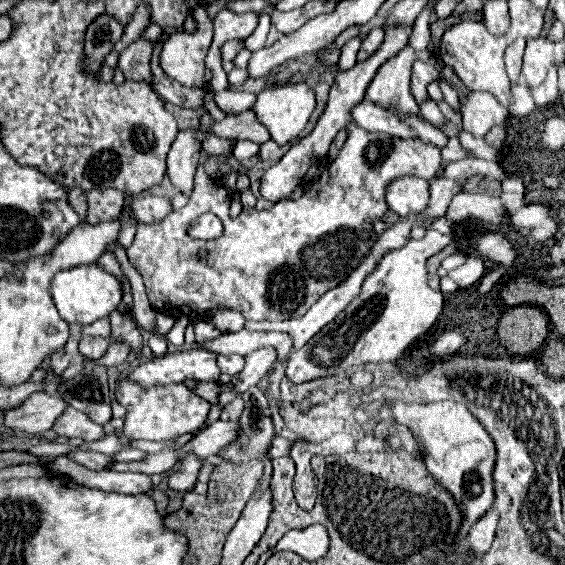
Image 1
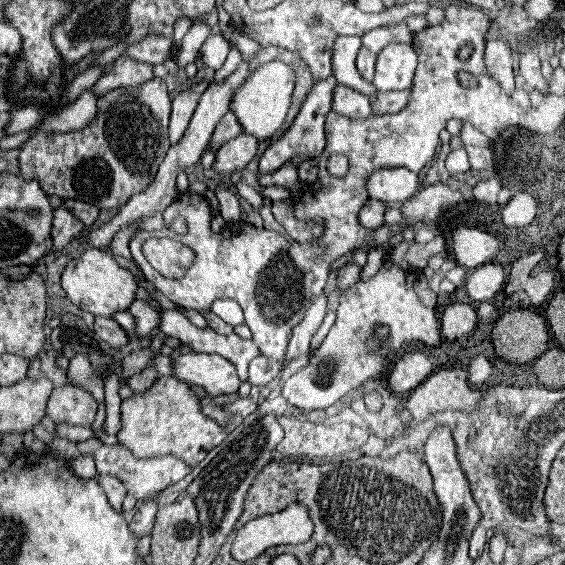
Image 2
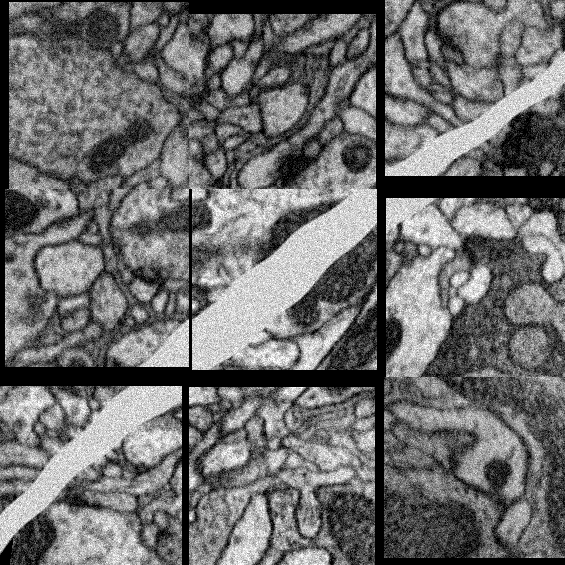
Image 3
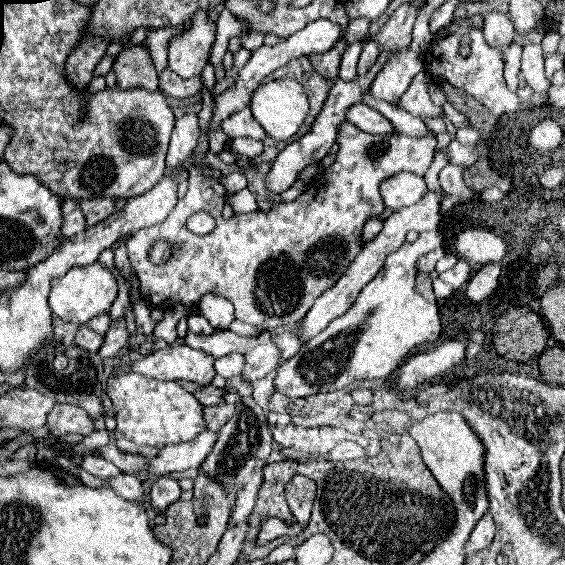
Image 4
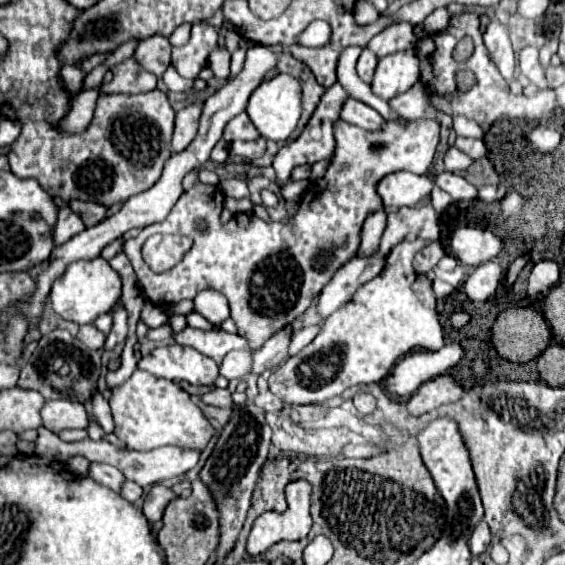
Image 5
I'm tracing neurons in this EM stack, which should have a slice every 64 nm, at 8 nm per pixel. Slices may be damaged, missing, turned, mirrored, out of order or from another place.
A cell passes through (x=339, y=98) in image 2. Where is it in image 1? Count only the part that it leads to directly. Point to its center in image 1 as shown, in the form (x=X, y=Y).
(x=372, y=119)

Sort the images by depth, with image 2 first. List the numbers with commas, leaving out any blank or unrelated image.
2, 5, 4, 1, 3

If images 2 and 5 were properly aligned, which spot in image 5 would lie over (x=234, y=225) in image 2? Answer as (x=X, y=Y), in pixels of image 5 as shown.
(x=240, y=218)

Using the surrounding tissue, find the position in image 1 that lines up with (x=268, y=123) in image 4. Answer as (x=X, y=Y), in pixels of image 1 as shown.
(x=268, y=127)

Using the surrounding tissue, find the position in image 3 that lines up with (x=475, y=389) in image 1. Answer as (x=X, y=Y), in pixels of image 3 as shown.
(x=488, y=393)

